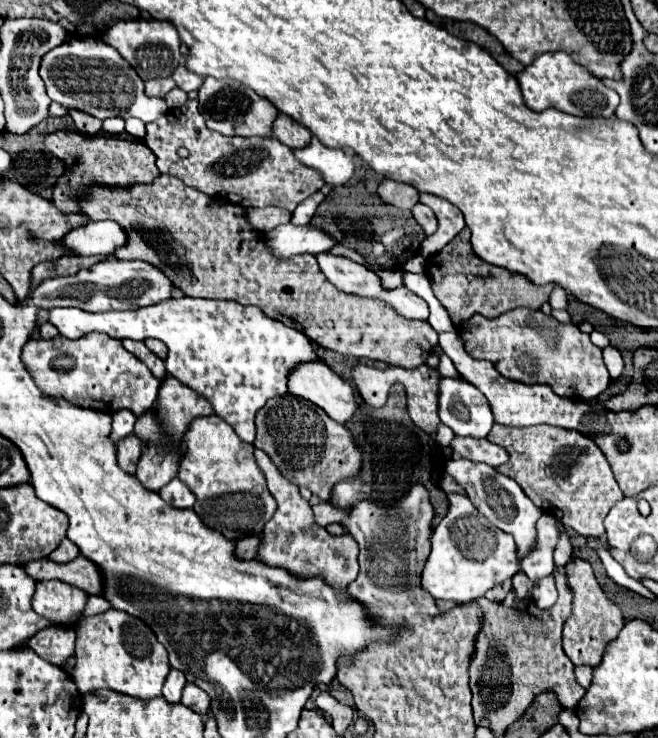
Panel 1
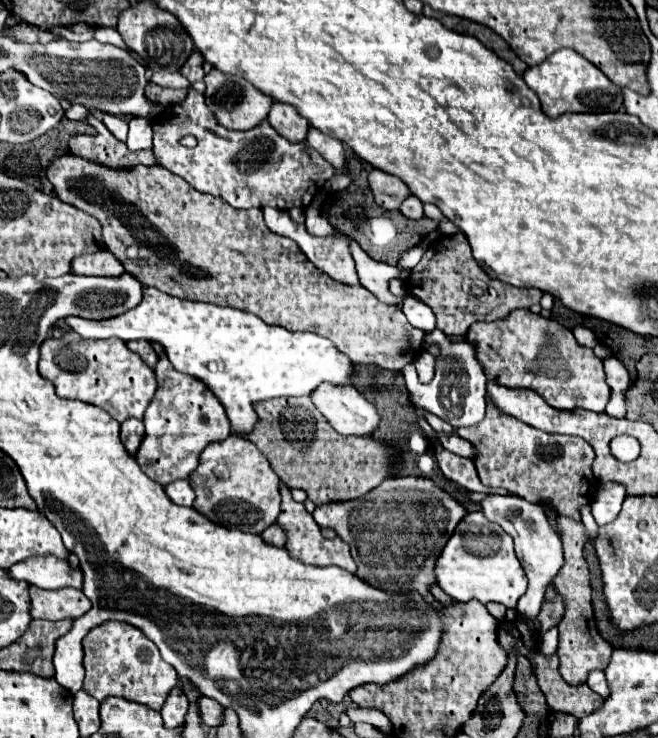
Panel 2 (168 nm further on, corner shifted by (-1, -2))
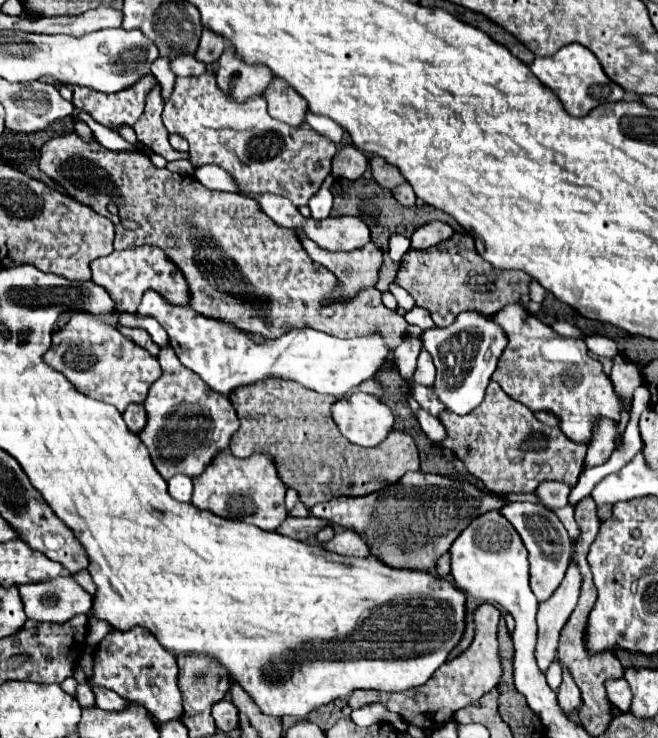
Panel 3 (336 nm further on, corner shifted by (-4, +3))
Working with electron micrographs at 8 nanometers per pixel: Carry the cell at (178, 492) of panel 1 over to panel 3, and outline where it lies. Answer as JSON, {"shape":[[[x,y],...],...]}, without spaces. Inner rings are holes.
{"shape":[[[176,475],[168,481],[168,493],[176,499],[176,501],[190,501],[192,497],[192,479],[186,475]]]}

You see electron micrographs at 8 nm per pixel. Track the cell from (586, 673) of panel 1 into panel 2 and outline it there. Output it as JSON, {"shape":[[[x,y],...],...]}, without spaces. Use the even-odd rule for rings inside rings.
{"shape":[[[595,670],[593,674],[589,674],[587,686],[589,686],[593,692],[597,692],[599,696],[603,696],[603,698],[609,696],[609,686],[607,686],[607,680],[605,680],[605,674],[603,674],[603,672],[597,672],[597,670]]]}

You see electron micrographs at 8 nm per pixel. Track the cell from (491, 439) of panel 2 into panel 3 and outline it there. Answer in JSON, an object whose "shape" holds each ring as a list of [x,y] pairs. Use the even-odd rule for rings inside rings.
{"shape":[[[490,381],[488,389],[486,389],[486,399],[482,401],[482,405],[476,411],[472,411],[470,415],[464,415],[464,417],[444,411],[440,415],[440,421],[444,423],[444,427],[448,431],[448,439],[442,445],[452,449],[466,463],[466,469],[474,477],[478,477],[492,493],[534,493],[534,489],[540,485],[540,481],[560,481],[560,483],[574,487],[582,473],[584,457],[586,457],[586,453],[582,449],[588,449],[588,447],[576,445],[576,441],[568,441],[568,437],[564,437],[564,433],[560,433],[560,429],[540,423],[526,405],[508,397],[500,389],[500,385],[494,381]]]}

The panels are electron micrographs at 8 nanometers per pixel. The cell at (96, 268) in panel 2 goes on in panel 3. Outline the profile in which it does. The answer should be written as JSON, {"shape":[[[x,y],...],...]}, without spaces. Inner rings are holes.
{"shape":[[[152,245],[128,249],[128,251],[112,251],[108,257],[100,257],[92,261],[90,265],[92,271],[92,281],[106,287],[112,299],[116,301],[116,309],[136,313],[142,293],[146,289],[154,289],[162,293],[168,301],[176,305],[186,305],[188,303],[188,285],[182,277],[182,273],[176,269],[176,265],[158,249]]]}

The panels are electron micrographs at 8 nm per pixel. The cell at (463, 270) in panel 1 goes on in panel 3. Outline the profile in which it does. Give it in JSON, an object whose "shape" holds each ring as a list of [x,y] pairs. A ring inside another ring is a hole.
{"shape":[[[454,233],[448,241],[432,249],[410,251],[396,275],[396,283],[414,297],[416,305],[430,311],[438,327],[448,327],[462,311],[478,311],[480,315],[492,317],[504,305],[520,303],[522,295],[528,295],[530,281],[532,279],[524,271],[502,271],[492,267],[466,243],[462,233]]]}

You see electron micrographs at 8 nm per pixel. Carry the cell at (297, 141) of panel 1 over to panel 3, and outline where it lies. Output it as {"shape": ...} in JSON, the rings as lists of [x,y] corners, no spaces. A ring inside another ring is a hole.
{"shape":[[[274,79],[266,93],[264,99],[268,103],[268,113],[270,117],[288,123],[290,127],[300,127],[306,117],[306,101],[302,95],[298,95],[290,85],[286,85],[282,79]]]}

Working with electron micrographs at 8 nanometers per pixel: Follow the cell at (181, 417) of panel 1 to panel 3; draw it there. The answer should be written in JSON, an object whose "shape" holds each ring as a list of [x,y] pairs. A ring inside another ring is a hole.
{"shape":[[[166,345],[160,349],[158,363],[162,367],[162,375],[150,387],[148,399],[144,401],[148,423],[138,437],[148,447],[156,471],[166,481],[176,473],[196,477],[218,451],[228,449],[230,437],[240,427],[240,421],[230,399],[220,397],[220,393],[212,393],[212,389],[200,381],[200,375],[184,369],[172,347]]]}

